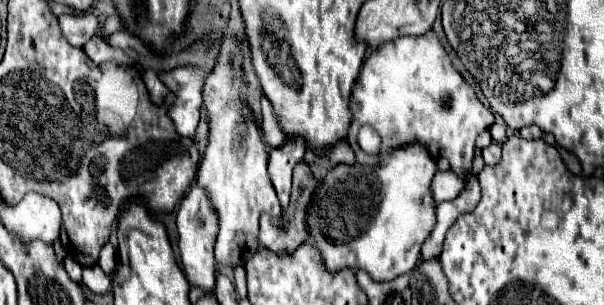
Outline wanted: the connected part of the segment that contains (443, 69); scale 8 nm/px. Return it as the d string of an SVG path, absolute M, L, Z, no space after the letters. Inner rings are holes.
M427 32L421 38L411 36L387 42L375 54L369 54L353 86L349 106L351 124L347 140L355 150L359 164L365 164L369 156L357 144L357 134L361 124L369 124L381 136L385 150L419 144L431 158L447 158L451 172L465 182L455 200L441 202L437 206L437 224L421 248L423 260L439 256L445 232L457 222L459 216L475 210L481 200L481 186L477 174L473 174L470 167L475 156L475 138L481 132L491 130L495 124L493 112L475 96L473 88L453 68L451 58L433 32Z

